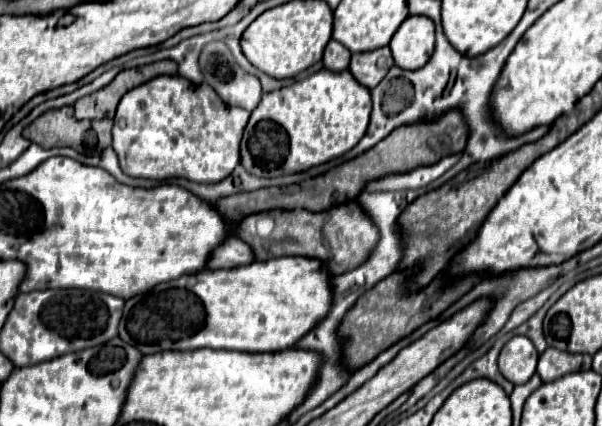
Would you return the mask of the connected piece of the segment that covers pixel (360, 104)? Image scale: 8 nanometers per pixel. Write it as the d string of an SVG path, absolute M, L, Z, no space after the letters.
M323 68L305 80L263 94L259 106L251 112L249 124L243 134L241 162L247 172L257 176L269 176L269 178L281 174L295 174L319 166L323 162L329 162L349 152L363 138L369 124L369 116L371 116L371 90L359 84L349 70L333 72Z

